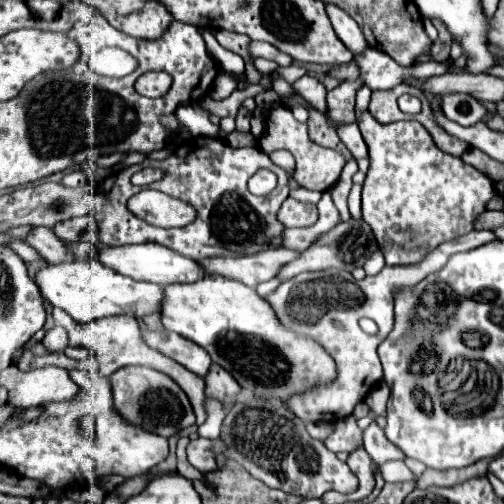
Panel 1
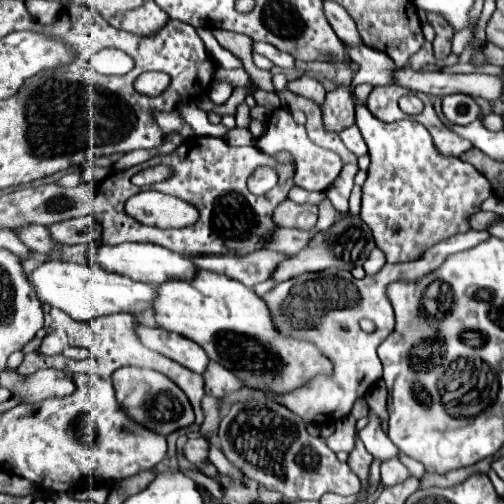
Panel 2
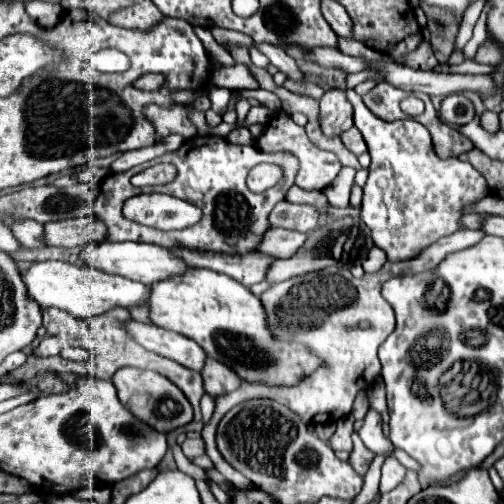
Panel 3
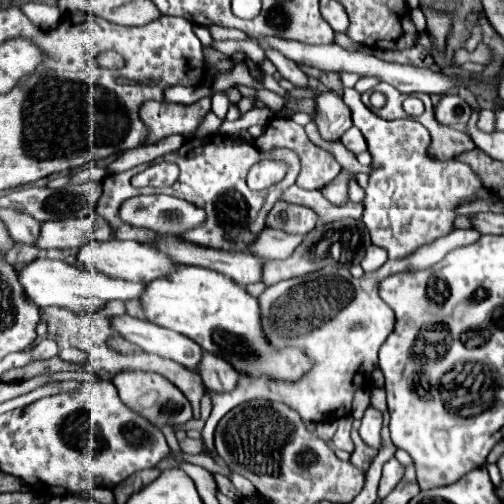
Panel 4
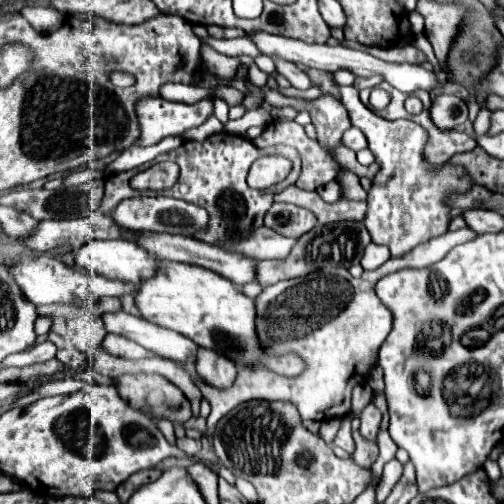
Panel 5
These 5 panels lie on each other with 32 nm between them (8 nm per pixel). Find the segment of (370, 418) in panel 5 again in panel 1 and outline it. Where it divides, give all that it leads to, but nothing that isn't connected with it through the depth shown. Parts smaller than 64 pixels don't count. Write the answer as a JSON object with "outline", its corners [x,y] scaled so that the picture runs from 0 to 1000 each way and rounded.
{"outline":[[[738,833],[738,841],[718,857],[718,877],[726,897],[738,905],[738,913],[754,925],[770,913],[798,913],[802,901],[794,889],[786,889],[766,865],[762,853]]]}

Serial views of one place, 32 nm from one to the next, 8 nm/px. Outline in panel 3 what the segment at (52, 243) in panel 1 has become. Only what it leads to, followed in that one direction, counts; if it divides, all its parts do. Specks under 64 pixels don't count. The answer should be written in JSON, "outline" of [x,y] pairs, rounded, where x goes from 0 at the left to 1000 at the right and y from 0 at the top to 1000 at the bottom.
{"outline":[[[32,433],[20,444],[20,456],[28,464],[28,472],[56,492],[87,492],[83,472],[87,472],[87,452],[83,444],[75,444],[71,437],[56,437],[56,433]]]}

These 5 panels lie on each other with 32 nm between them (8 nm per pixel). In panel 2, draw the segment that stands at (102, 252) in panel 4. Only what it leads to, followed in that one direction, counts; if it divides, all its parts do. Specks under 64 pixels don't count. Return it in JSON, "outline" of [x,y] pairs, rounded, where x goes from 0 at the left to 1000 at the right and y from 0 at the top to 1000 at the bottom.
{"outline":[[[246,480],[246,484],[179,484],[175,500],[171,500],[179,524],[190,524],[214,540],[238,544],[238,548],[254,548],[270,560],[290,560],[290,563],[321,563],[329,556],[369,556],[381,552],[389,540],[389,528],[377,524],[373,512],[333,496],[333,492],[317,492],[313,484],[266,484],[266,480]]]}

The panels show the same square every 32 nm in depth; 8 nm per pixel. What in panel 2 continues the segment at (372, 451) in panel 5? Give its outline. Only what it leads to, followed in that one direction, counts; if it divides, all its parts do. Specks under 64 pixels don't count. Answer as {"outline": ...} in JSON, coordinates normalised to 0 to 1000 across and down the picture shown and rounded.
{"outline":[[[706,873],[706,885],[702,893],[694,897],[694,909],[690,909],[690,921],[694,929],[710,940],[710,948],[718,952],[718,964],[726,964],[726,952],[730,952],[730,929],[738,921],[738,901],[722,889],[718,873]]]}

